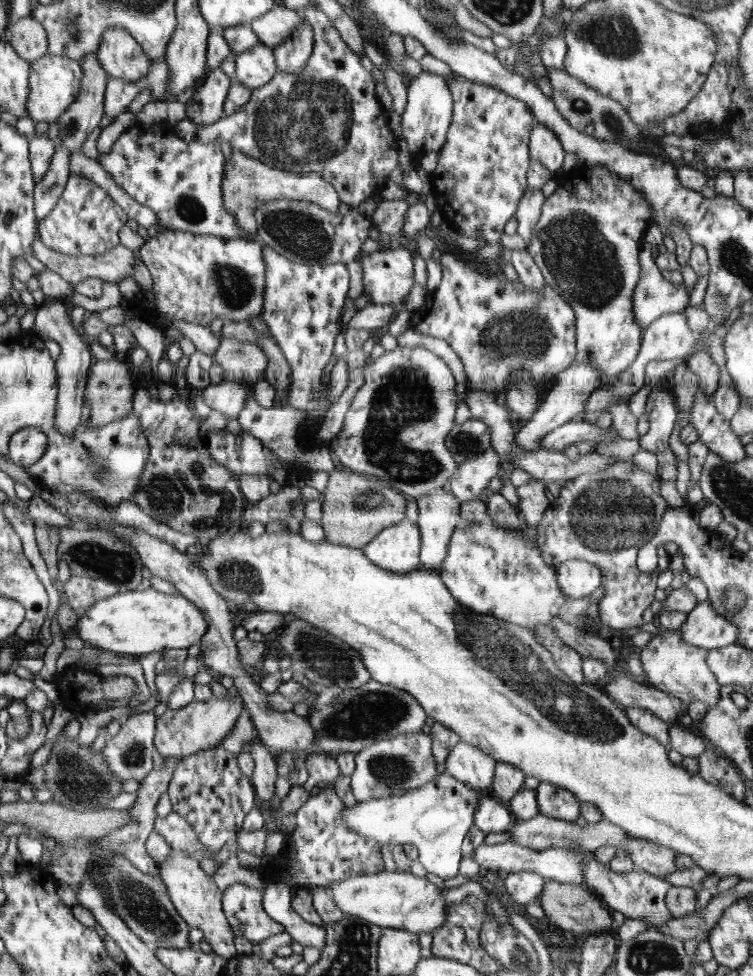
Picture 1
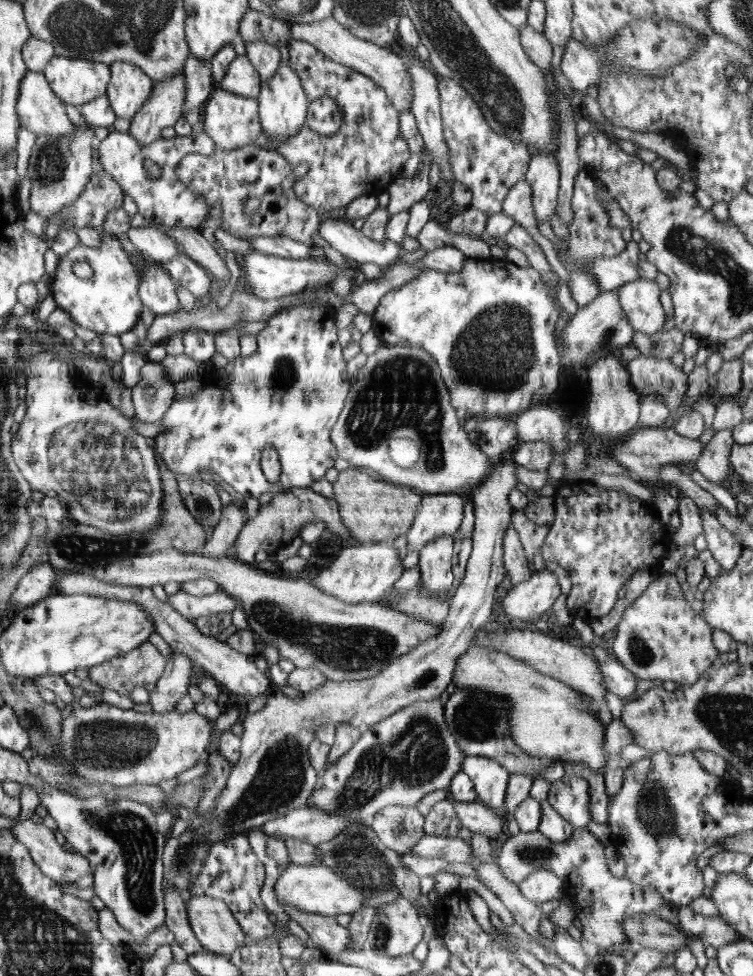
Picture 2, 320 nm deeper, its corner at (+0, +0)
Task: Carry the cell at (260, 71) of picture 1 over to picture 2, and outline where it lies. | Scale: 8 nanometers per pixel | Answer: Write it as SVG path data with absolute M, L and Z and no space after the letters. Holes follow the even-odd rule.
M240 55L230 62L228 72L222 78L218 88L237 96L258 98L261 86L262 79L258 71L248 61L248 57Z

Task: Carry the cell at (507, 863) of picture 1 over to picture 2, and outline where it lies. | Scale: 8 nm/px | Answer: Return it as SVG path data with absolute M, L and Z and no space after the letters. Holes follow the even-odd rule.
M424 835L411 848L414 856L432 858L438 857L449 862L467 862L471 857L471 844L460 837L439 837Z

